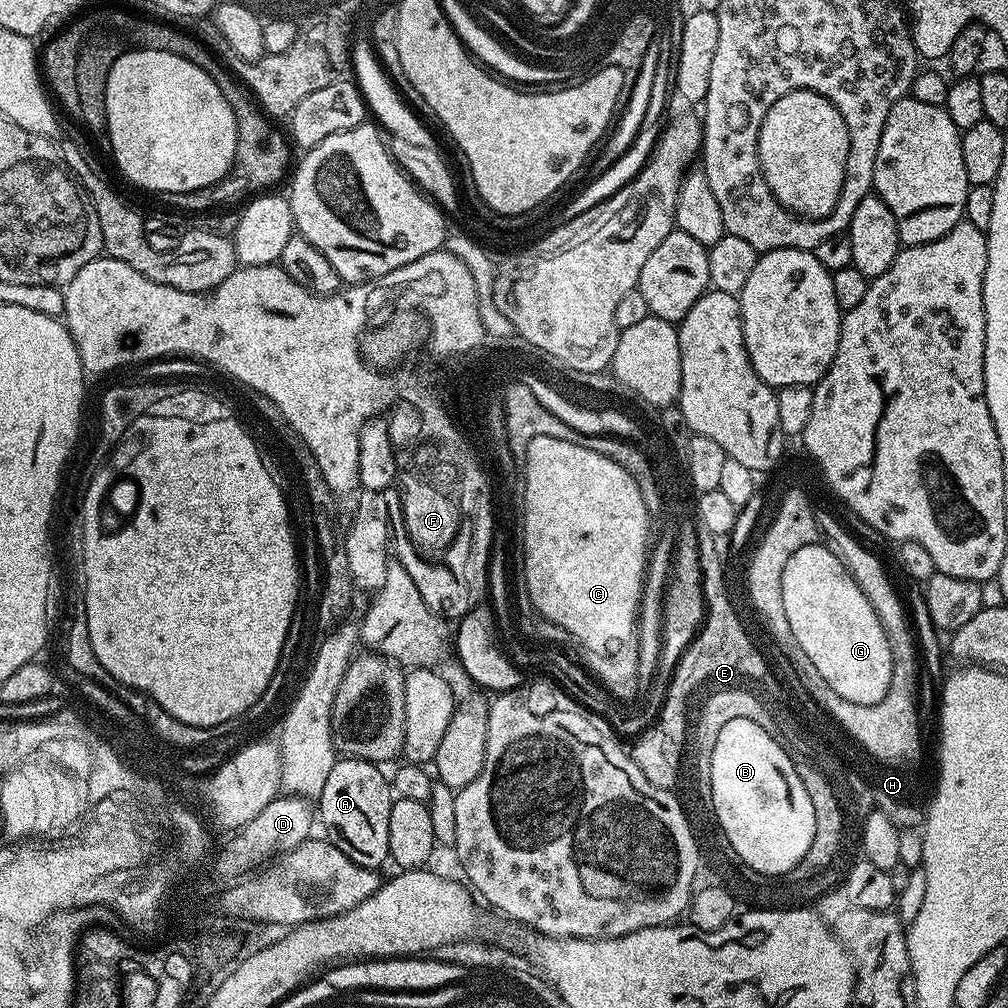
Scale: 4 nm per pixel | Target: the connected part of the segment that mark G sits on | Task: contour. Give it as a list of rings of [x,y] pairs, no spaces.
[[[822,543],[807,544],[802,546],[802,550],[794,550],[790,562],[786,562],[786,566],[782,570],[782,606],[785,607],[786,619],[790,624],[790,629],[793,630],[794,636],[797,638],[798,646],[802,647],[807,657],[814,662],[814,670],[818,670],[822,674],[822,678],[826,678],[826,681],[830,682],[830,690],[834,694],[846,698],[846,702],[854,702],[855,704],[877,704],[882,702],[882,698],[886,698],[886,690],[890,686],[891,678],[892,645],[889,633],[885,632],[884,627],[881,626],[880,613],[872,609],[871,600],[866,598],[866,594],[862,594],[862,590],[854,582],[854,578],[844,568],[842,562]]]

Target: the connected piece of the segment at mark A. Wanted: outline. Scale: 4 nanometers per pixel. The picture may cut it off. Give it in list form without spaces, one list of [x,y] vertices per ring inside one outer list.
[[[351,758],[337,759],[334,770],[326,777],[326,786],[322,786],[322,794],[318,798],[318,820],[324,823],[327,839],[333,846],[346,854],[362,867],[379,869],[383,860],[389,859],[388,843],[390,842],[390,810],[394,793],[389,777],[384,776],[385,769],[370,760],[354,760]]]

